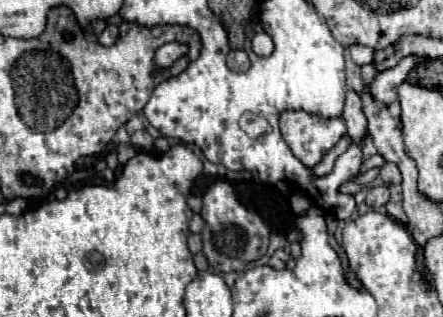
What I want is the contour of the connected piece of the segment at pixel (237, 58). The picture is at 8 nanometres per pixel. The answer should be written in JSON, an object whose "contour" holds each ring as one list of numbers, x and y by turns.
{"contour":[[243,49,239,51,231,51,227,55,227,67,233,69,233,71,247,71,249,69,249,57]]}

